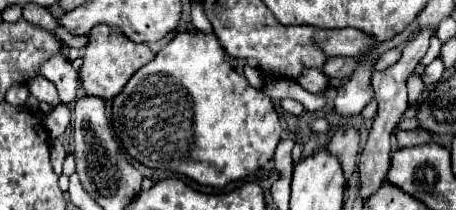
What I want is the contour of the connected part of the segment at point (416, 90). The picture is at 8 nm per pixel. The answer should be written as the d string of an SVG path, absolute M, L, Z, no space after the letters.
M410 75L408 77L408 81L406 81L406 85L408 85L408 101L410 101L410 105L414 105L416 101L420 101L420 97L422 97L422 91L424 91L424 83L422 83L422 79L418 77L418 75Z

